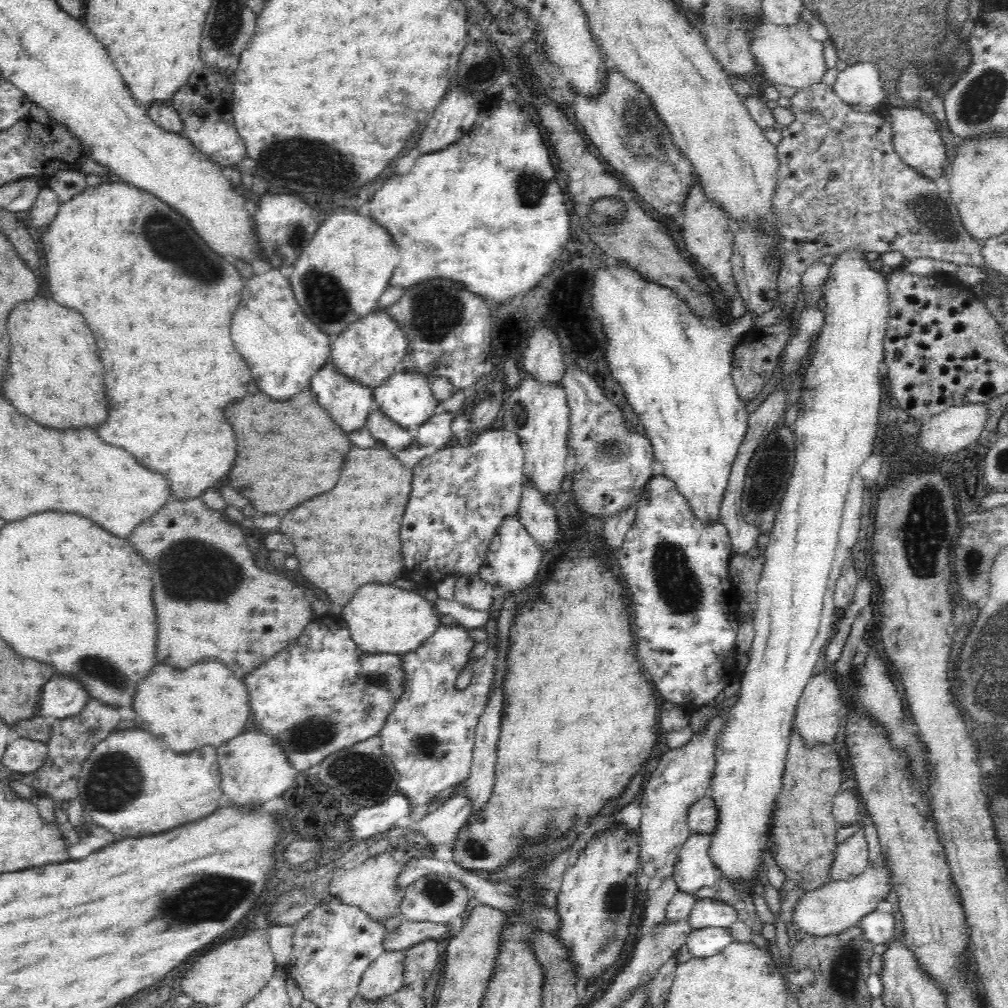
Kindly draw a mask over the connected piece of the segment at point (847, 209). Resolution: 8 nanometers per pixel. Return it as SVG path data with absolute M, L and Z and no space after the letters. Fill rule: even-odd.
M831 42L826 46L828 70L820 84L812 84L796 90L790 98L790 109L794 122L781 128L781 140L777 145L781 168L779 190L774 198L774 213L777 214L777 228L781 230L782 265L777 276L778 297L776 304L782 312L782 322L768 326L750 327L734 347L731 356L730 376L738 398L744 403L752 402L760 396L764 386L772 380L774 368L778 364L780 352L792 334L792 318L796 300L800 298L801 274L814 259L831 260L846 247L860 247L866 252L899 252L906 260L920 257L945 260L957 265L974 265L986 268L981 253L982 243L970 235L964 227L956 203L949 192L940 192L932 180L924 179L902 163L894 151L892 142L892 122L886 121L867 109L854 111L836 94L830 84L836 82L839 71L836 69L837 50Z

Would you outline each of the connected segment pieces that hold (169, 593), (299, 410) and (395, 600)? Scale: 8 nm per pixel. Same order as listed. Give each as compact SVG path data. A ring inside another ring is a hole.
M200 497L192 500L169 500L157 508L152 516L137 524L127 539L144 558L148 564L148 571L152 573L152 586L154 586L152 602L154 602L154 612L156 612L156 660L160 660L164 664L172 664L176 668L188 668L188 664L196 664L196 660L210 656L210 658L226 664L234 676L242 678L244 674L256 670L260 664L264 664L266 660L276 656L277 652L284 650L286 644L290 640L296 640L300 633L304 632L308 622L314 618L311 609L311 604L314 602L312 591L294 584L282 575L269 573L257 567L254 555L246 545L243 525L230 522L222 511L211 509L204 504Z
M310 390L296 393L292 402L274 402L262 392L258 396L248 396L226 408L226 420L236 428L238 442L238 456L228 476L230 486L248 496L258 510L288 510L334 488L350 440L340 432L340 428L336 428L334 420L316 402ZM294 418L302 418L304 424Z
M390 584L358 587L338 614L347 624L356 647L370 656L407 654L419 648L441 625L440 614L417 590L408 591Z

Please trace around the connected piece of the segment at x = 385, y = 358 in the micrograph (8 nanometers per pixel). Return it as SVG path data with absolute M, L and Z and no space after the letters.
M386 309L370 312L368 316L352 322L343 330L330 352L329 366L352 381L370 389L379 387L386 379L398 372L408 350L406 335Z

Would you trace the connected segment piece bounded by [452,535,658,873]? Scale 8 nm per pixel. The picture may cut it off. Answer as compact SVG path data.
M576 535L572 538L571 547L567 550L572 554L570 558L564 558L560 564L554 566L552 570L552 580L548 580L548 584L544 586L546 598L542 600L542 604L534 604L532 608L526 608L516 624L512 626L512 636L509 640L512 642L512 648L508 650L510 656L507 656L508 664L502 687L504 687L506 708L502 712L502 722L500 722L500 736L497 744L497 758L495 764L495 782L490 798L486 802L484 809L480 809L474 814L470 814L466 820L466 826L460 828L458 840L454 844L453 861L456 864L477 873L481 871L496 872L502 870L506 866L510 866L514 860L518 860L522 854L526 854L526 850L534 844L540 844L544 840L564 840L566 834L576 826L576 820L590 820L596 818L602 808L610 802L616 802L622 798L626 784L634 778L634 774L644 766L644 762L650 758L656 740L658 740L658 698L654 694L652 684L648 682L648 678L642 676L640 672L640 664L636 660L636 640L632 634L632 626L630 626L630 618L628 618L628 610L622 604L622 592L624 589L617 580L612 578L610 572L604 570L604 566L596 560L596 558L584 558L582 554L588 552L588 541L584 535Z

